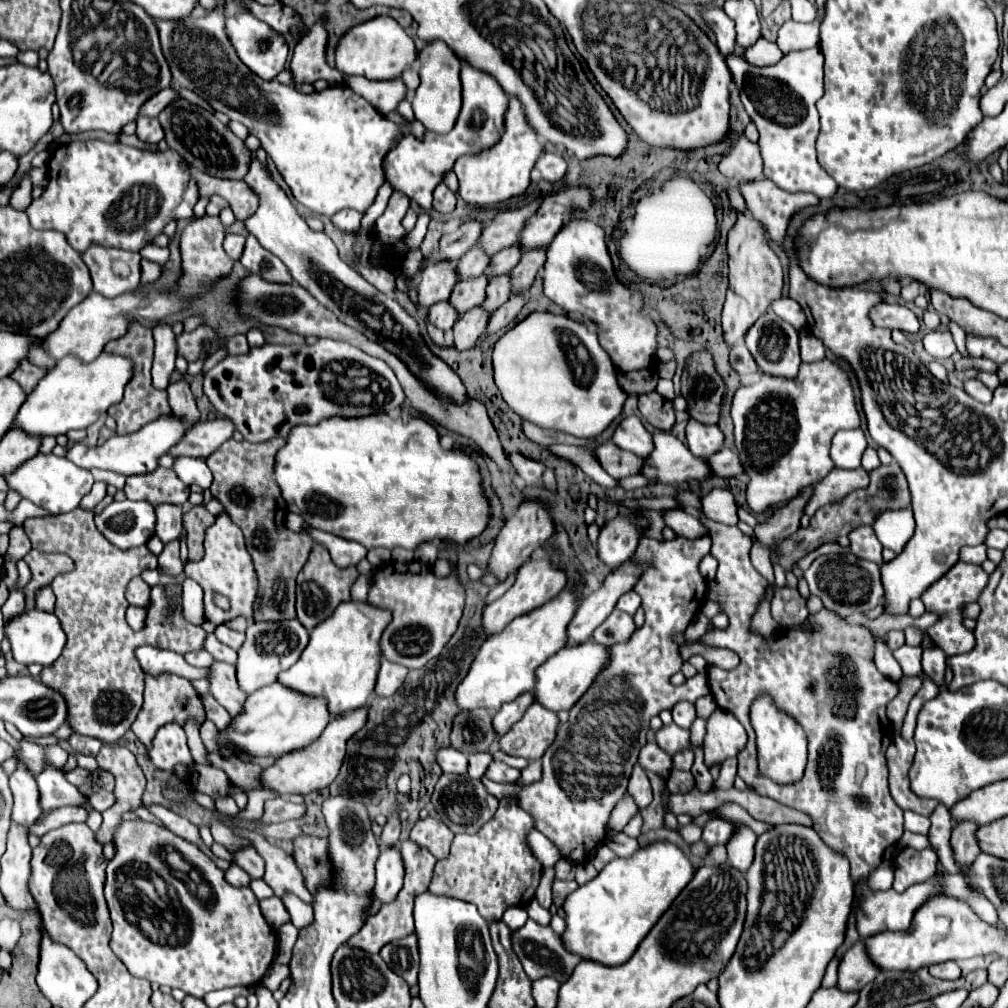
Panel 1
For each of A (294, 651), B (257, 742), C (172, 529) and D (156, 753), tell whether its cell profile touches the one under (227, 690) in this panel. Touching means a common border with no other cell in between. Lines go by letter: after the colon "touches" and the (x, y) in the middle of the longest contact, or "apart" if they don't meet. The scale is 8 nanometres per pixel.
A: touches (236, 682)
B: touches (240, 706)
C: apart
D: apart

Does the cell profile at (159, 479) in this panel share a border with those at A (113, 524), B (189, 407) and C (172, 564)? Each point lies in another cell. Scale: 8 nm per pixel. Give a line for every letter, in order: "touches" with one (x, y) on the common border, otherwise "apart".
A: touches (142, 499)
B: apart
C: apart

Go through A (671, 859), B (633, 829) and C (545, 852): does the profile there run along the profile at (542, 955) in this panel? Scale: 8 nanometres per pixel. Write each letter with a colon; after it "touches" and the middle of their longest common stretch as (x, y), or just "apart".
A: touches (567, 950)
B: apart
C: apart

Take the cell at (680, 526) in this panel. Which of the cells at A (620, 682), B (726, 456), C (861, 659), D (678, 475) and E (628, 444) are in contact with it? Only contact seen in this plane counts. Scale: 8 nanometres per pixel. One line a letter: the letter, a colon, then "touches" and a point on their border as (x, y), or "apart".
A: touches (690, 537)
B: apart
C: touches (696, 516)
D: apart
E: apart

